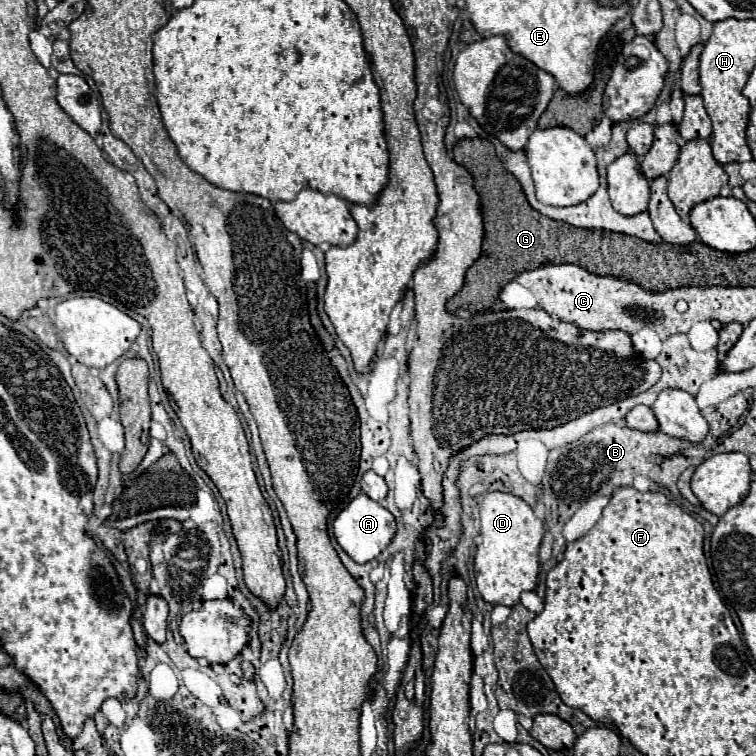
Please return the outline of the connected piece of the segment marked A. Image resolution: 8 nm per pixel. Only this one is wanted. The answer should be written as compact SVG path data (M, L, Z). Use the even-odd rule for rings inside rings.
M360 493L356 499L352 499L334 519L334 537L338 545L356 561L356 563L368 563L374 557L378 557L392 541L396 531L394 515L384 509L380 503L372 501L368 495Z

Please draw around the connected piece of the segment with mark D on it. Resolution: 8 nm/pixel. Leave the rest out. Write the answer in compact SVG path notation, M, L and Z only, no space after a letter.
M486 493L480 505L480 545L474 559L476 585L482 599L490 605L514 607L524 591L534 591L538 585L540 561L538 547L544 535L544 521L538 519L532 507L510 493Z

